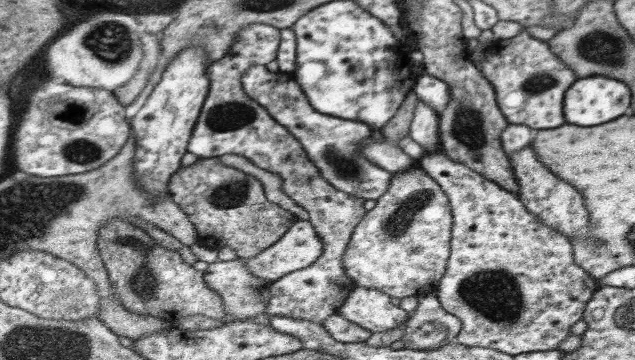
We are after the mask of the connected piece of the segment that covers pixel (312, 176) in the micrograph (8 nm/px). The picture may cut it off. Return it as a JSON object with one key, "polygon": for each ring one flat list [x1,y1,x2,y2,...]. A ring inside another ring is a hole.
{"polygon":[[251,23,242,28,237,38,233,39,228,53,210,63,209,91,189,138,188,151,197,158,244,156,259,168,275,173,283,179,282,191,285,191,298,207,308,212,308,221,322,239,323,247,320,258,311,266,290,272,268,284,271,300,267,302,264,312,290,316,292,319,305,319,304,321,322,325,329,315,340,309,355,287,355,282,342,269,342,254,352,231,365,216,365,200,332,187,310,161,301,143,298,143,282,124,274,120,261,104,250,99,242,88,243,71,251,65,265,65,272,61,277,57,278,46,277,27,265,23]]}

